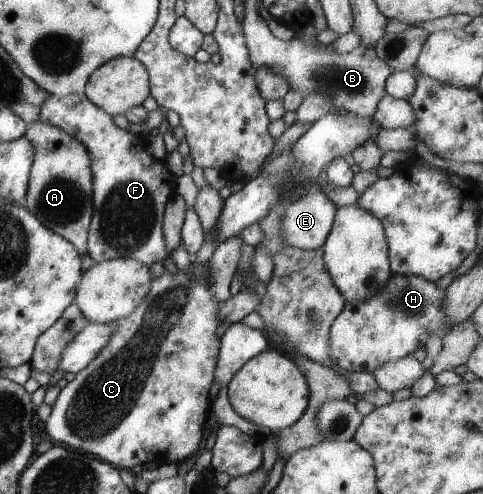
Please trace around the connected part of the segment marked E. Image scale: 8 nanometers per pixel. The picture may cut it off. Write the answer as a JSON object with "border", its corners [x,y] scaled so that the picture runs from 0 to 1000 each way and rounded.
{"border":[[[658,374],[609,405],[582,443],[590,496],[623,506],[663,502],[683,468],[696,421]]]}

